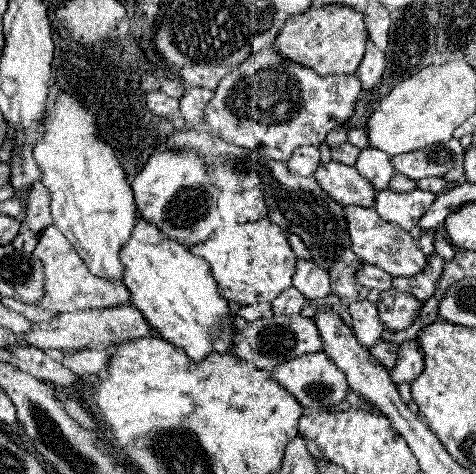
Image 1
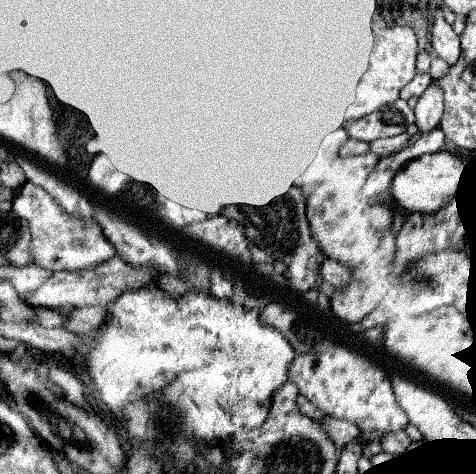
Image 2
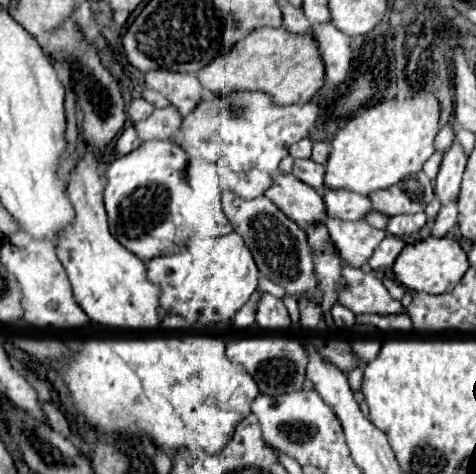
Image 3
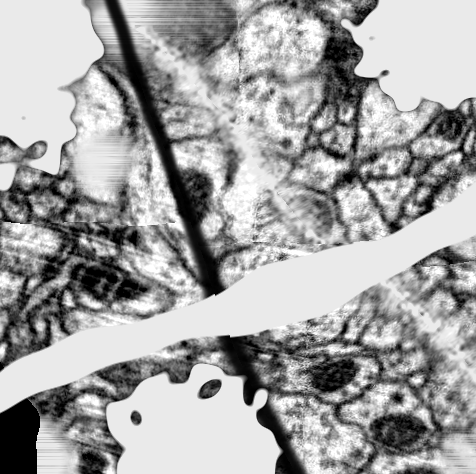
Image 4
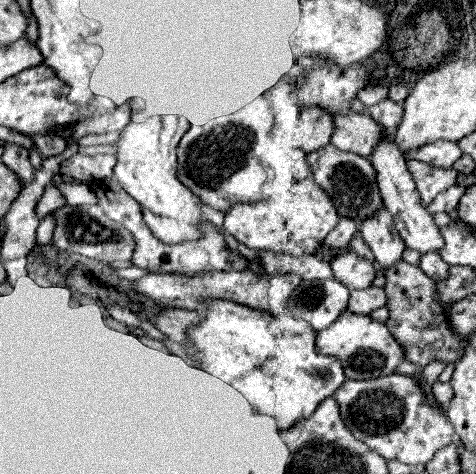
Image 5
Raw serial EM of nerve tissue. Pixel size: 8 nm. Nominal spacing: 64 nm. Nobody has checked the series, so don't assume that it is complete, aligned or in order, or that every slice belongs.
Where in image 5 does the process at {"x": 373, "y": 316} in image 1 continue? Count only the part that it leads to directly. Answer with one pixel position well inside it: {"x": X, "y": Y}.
{"x": 380, "y": 235}

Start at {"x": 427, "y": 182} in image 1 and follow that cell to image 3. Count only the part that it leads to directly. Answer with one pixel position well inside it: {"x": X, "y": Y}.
{"x": 404, "y": 226}

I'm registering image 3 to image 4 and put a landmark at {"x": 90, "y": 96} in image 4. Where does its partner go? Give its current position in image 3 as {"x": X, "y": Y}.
{"x": 28, "y": 90}

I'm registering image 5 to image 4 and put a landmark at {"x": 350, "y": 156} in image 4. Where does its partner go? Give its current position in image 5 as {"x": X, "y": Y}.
{"x": 395, "y": 134}

